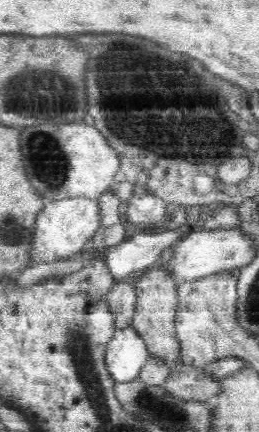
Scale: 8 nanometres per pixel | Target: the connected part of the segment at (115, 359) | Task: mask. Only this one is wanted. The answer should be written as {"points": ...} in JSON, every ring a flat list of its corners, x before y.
{"points":[[131,324,116,327,108,341,105,362,108,372,118,381,136,378,150,355,144,338]]}

